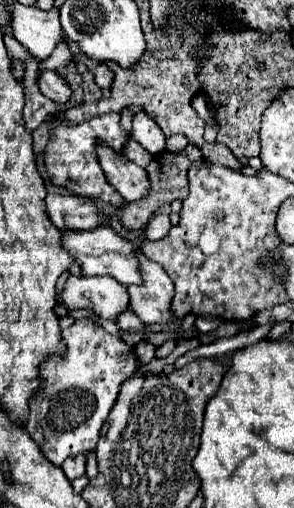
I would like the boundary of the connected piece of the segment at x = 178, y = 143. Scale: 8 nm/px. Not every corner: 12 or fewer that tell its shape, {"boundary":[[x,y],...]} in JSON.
{"boundary":[[170,135],[166,139],[166,151],[184,151],[188,145],[186,135]]}

